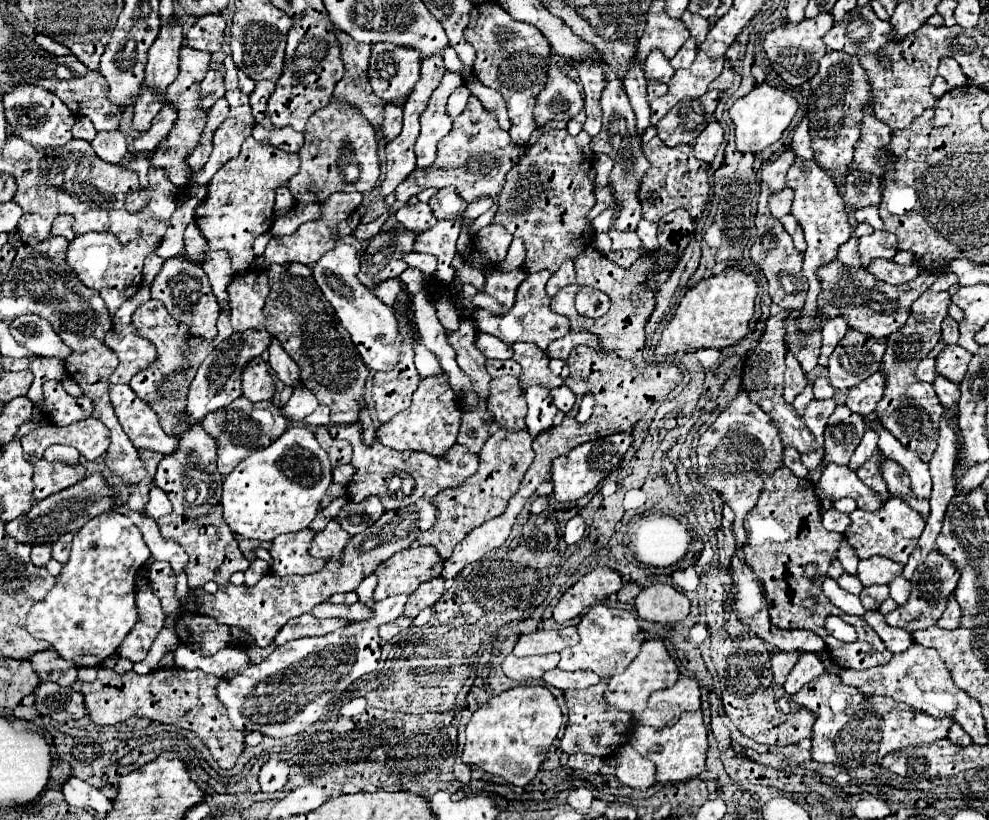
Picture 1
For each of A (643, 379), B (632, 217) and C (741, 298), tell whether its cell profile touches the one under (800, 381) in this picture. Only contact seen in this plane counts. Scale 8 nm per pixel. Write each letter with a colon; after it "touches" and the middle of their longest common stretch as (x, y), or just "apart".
A: apart
B: apart
C: apart

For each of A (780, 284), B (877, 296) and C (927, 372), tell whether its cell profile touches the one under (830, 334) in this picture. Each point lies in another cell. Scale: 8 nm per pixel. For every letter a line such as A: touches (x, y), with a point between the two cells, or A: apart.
A: apart
B: touches (841, 316)
C: apart

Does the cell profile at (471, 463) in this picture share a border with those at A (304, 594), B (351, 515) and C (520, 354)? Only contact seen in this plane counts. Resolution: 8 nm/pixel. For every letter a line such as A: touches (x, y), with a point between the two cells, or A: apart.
A: touches (409, 505)
B: touches (367, 497)
C: apart

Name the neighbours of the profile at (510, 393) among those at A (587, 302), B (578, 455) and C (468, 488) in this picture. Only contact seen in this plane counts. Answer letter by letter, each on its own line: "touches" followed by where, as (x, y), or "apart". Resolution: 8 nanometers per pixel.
A: apart
B: apart
C: touches (511, 430)

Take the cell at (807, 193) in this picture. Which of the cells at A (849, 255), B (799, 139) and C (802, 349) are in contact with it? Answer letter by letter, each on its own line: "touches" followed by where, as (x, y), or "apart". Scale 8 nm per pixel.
A: touches (840, 244)
B: touches (806, 159)
C: touches (801, 330)

